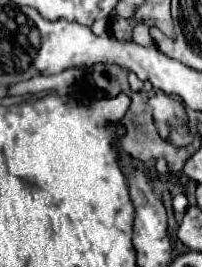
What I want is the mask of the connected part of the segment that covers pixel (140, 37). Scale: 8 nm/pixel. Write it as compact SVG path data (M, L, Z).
M137 22L133 24L133 40L141 46L155 46L153 38L149 36L149 26L145 24L137 24Z

